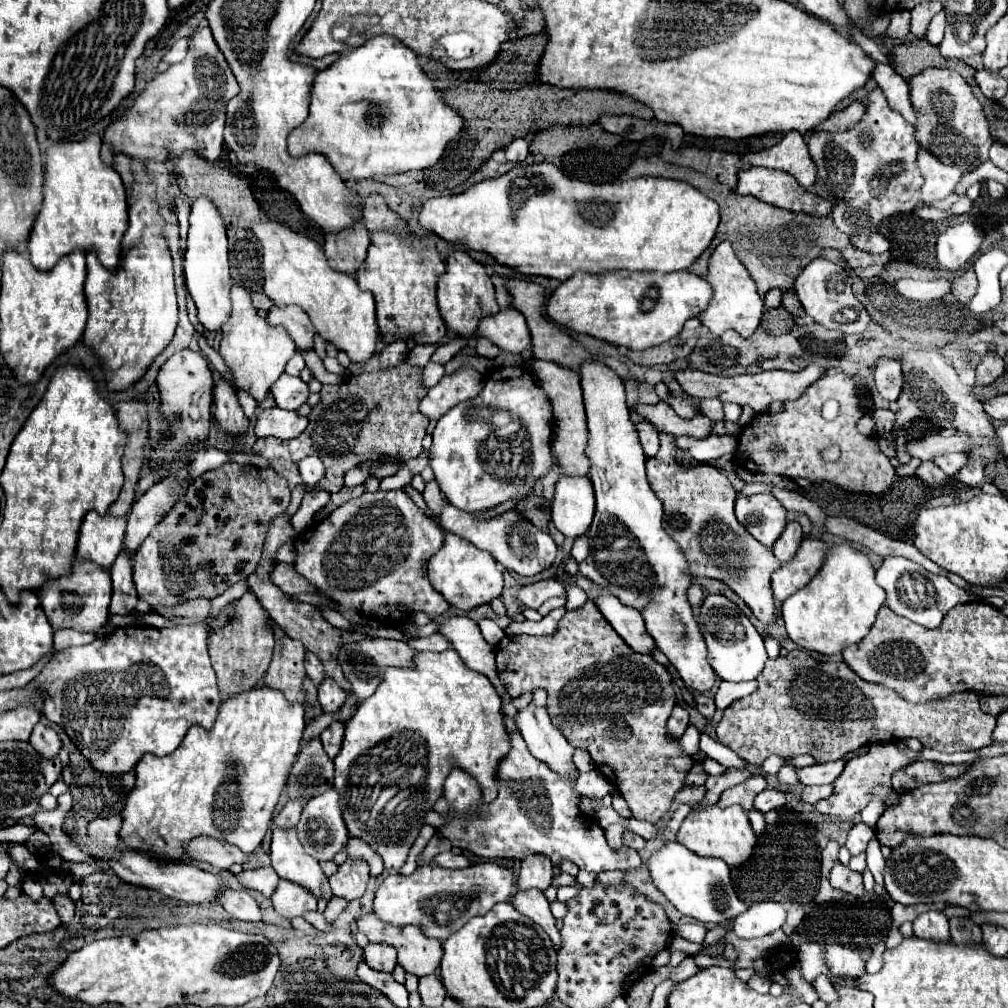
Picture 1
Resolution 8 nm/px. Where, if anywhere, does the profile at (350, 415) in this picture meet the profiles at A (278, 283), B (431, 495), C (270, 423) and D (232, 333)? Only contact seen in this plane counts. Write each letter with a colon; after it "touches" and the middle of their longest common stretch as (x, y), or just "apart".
A: touches (373, 352)
B: apart
C: touches (289, 438)
D: apart

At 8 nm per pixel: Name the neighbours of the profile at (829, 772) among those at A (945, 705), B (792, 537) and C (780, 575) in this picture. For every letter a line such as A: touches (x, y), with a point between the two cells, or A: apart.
A: touches (830, 761)
B: apart
C: apart

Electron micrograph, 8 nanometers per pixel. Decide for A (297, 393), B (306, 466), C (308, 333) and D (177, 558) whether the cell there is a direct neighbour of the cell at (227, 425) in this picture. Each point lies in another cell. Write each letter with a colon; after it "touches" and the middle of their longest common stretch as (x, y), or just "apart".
A: apart
B: apart
C: apart
D: apart

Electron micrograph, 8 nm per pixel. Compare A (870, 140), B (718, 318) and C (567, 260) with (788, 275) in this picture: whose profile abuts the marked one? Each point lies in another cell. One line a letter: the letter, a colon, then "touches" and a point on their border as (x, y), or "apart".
A: touches (837, 226)
B: touches (743, 265)
C: touches (693, 187)

